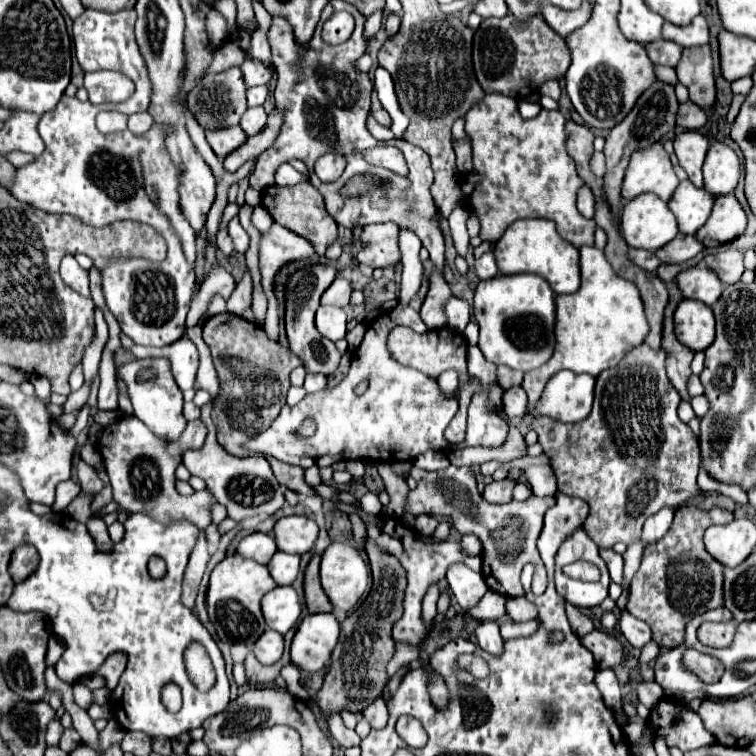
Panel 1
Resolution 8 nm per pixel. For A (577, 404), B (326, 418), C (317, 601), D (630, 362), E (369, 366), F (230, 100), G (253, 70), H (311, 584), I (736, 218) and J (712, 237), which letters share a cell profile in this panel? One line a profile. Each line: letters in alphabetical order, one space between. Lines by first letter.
A
B E
C H
D
F
G
I J

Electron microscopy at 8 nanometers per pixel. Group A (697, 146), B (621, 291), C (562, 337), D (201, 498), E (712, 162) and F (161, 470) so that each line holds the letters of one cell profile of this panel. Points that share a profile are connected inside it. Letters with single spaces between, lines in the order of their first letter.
A
B C
D F
E

